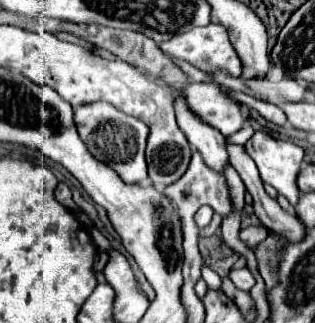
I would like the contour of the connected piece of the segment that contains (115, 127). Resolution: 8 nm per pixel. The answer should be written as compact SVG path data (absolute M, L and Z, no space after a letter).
M97 101L89 105L81 105L75 109L77 131L81 133L81 141L87 145L91 155L101 163L107 163L111 169L119 173L125 183L143 183L147 181L147 163L145 163L145 141L147 141L147 125L131 115L121 113L109 103Z

